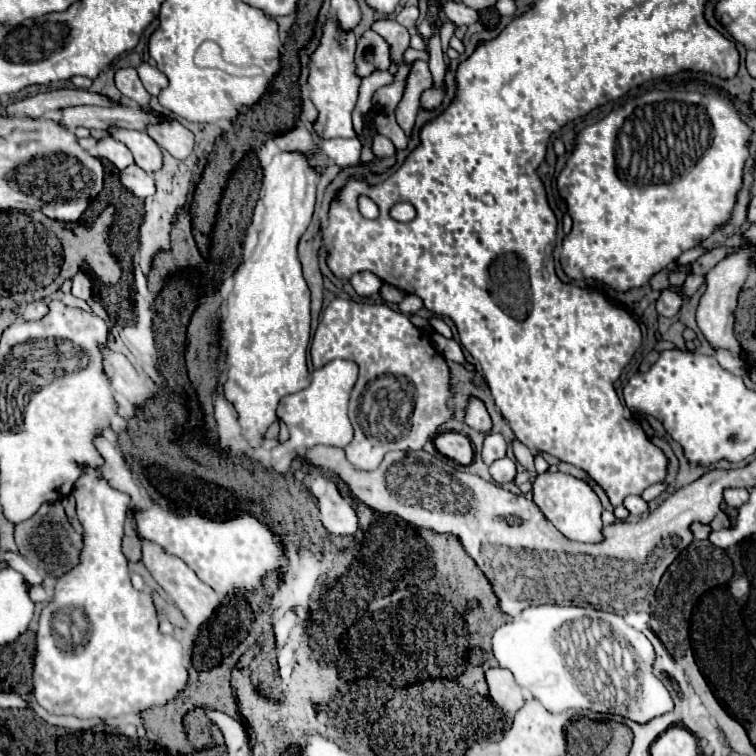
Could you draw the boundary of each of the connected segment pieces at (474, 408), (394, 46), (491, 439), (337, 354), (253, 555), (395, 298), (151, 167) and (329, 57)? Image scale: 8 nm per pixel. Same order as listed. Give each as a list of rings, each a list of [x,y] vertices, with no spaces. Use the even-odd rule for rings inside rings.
[[[472,400],[470,408],[466,412],[466,422],[474,430],[482,430],[482,432],[490,430],[490,416],[488,416],[488,412],[480,400]]]
[[[380,18],[372,24],[372,30],[378,32],[392,50],[392,62],[402,62],[404,54],[404,26],[394,22],[392,18]]]
[[[490,432],[485,435],[485,440],[482,442],[482,460],[486,464],[492,464],[496,458],[506,456],[506,442],[505,438],[498,433]]]
[[[336,298],[324,310],[324,316],[316,328],[310,344],[310,358],[314,366],[322,366],[334,358],[354,360],[360,366],[358,382],[350,396],[350,420],[354,426],[354,440],[344,448],[346,460],[356,470],[374,470],[390,450],[420,450],[438,428],[452,420],[452,408],[448,402],[454,396],[454,384],[450,368],[444,356],[436,350],[432,340],[420,332],[406,314],[388,308],[386,304],[362,304],[354,300]],[[378,376],[406,376],[406,380],[378,380]]]
[[[152,504],[144,512],[136,512],[138,536],[148,538],[166,552],[182,558],[202,582],[214,588],[216,594],[228,598],[232,594],[252,594],[260,584],[260,578],[268,572],[278,572],[284,578],[288,570],[288,558],[280,552],[280,538],[272,534],[272,530],[254,518],[252,514],[240,514],[230,520],[210,520],[198,514],[176,516],[174,512],[166,512],[166,508]]]
[[[382,286],[380,290],[378,290],[378,296],[388,304],[388,306],[392,306],[392,304],[398,304],[402,298],[404,298],[404,294],[400,292],[400,290],[396,290],[396,288],[390,288],[390,286]]]
[[[108,128],[108,134],[126,144],[128,150],[134,156],[134,162],[146,170],[146,172],[154,172],[162,166],[162,154],[160,154],[160,146],[146,134],[146,132],[138,132],[138,130],[126,130],[126,128]]]
[[[330,16],[324,22],[322,38],[318,42],[318,48],[310,54],[308,62],[308,86],[310,86],[310,100],[314,102],[318,110],[318,118],[314,120],[312,128],[318,140],[326,138],[356,138],[354,126],[352,126],[352,110],[358,100],[358,88],[362,84],[362,78],[356,74],[356,38],[352,30],[342,30],[336,16]]]

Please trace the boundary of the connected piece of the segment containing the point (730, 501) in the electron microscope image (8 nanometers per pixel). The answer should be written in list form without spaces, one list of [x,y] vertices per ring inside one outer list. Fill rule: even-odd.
[[[726,488],[724,490],[724,502],[732,508],[740,508],[748,500],[748,490],[746,488]]]

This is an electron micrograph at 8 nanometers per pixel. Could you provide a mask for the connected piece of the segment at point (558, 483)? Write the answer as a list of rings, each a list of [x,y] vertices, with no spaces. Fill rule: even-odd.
[[[546,470],[542,474],[536,474],[534,478],[528,472],[522,472],[516,476],[516,480],[532,480],[532,500],[534,504],[542,510],[542,514],[570,540],[576,542],[598,542],[602,540],[600,528],[602,528],[602,504],[600,498],[596,496],[596,492],[592,490],[590,484],[586,484],[584,480],[578,480],[570,474],[562,474],[562,472],[552,472]]]

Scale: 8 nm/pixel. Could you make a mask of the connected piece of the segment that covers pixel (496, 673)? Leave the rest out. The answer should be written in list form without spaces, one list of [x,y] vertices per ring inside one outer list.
[[[488,668],[484,672],[486,684],[488,684],[488,692],[490,698],[504,710],[504,712],[514,712],[524,704],[524,696],[520,692],[520,688],[514,682],[514,676],[510,670],[506,668]]]

